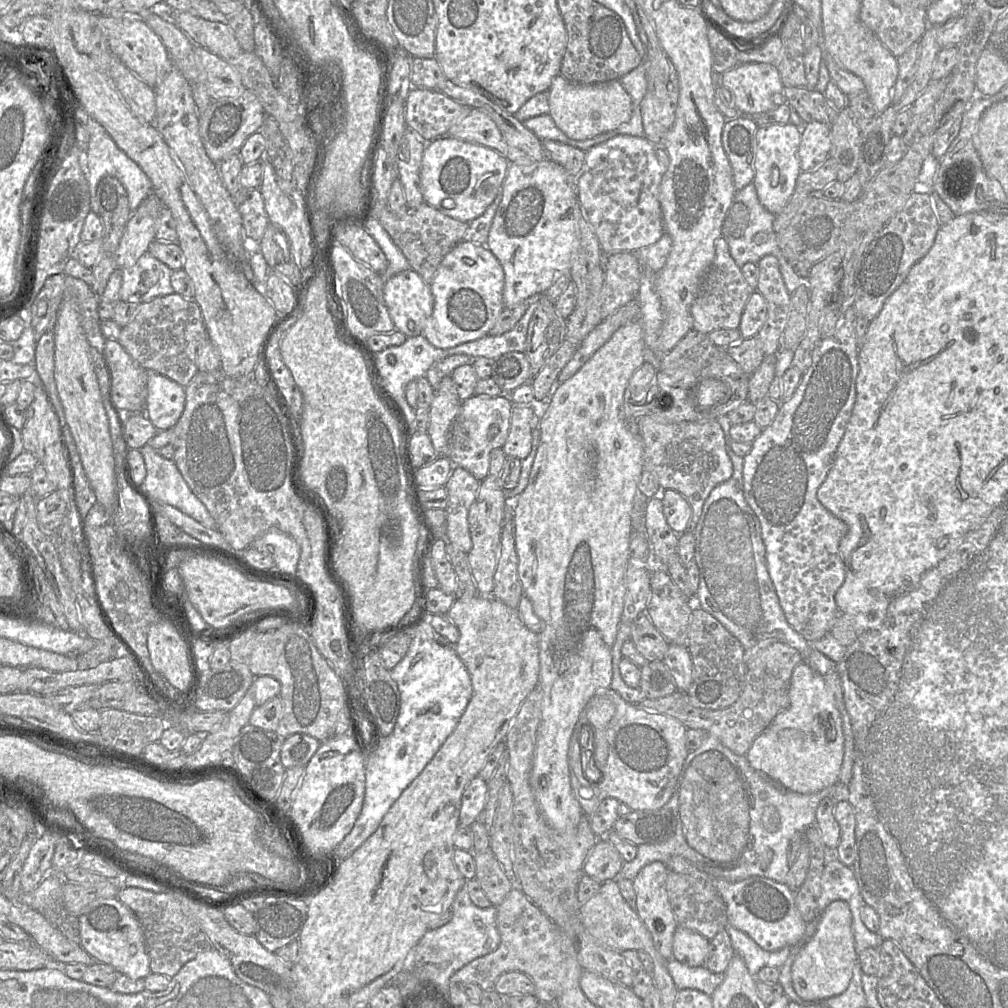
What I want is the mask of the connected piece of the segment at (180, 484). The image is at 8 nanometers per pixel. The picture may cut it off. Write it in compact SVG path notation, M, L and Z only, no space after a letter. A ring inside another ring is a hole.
M148 444L142 446L139 452L143 456L146 467L146 476L140 486L153 501L170 505L207 528L216 528L214 519L202 502L191 491L173 460L162 458Z

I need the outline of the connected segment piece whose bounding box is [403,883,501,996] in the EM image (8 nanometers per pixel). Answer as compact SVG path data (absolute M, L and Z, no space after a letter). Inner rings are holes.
M466 883L457 893L451 906L452 918L445 925L429 929L409 952L403 972L413 972L419 982L426 983L430 990L436 989L448 995L450 977L461 967L494 951L500 941L497 928L497 907L477 907L470 899Z

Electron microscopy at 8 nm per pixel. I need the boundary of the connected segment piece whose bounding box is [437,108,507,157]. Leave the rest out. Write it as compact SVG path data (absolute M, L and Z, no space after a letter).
M468 109L466 117L455 124L447 133L437 137L451 137L494 149L506 157L506 142L495 122L483 111Z

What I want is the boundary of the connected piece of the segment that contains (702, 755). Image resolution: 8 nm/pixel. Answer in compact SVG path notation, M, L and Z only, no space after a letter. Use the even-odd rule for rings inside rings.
M708 735L699 748L688 753L677 777L677 811L680 821L676 835L659 845L637 845L636 857L624 863L616 880L633 880L645 865L656 861L666 864L671 857L680 856L716 879L738 882L758 876L785 884L791 841L814 822L819 803L830 796L832 791L833 786L811 794L790 791L756 771L745 755L736 755L716 737ZM767 850L773 850L774 854L770 863L763 867L761 856Z

